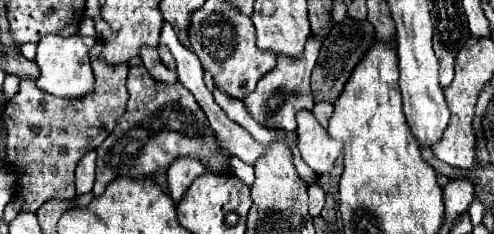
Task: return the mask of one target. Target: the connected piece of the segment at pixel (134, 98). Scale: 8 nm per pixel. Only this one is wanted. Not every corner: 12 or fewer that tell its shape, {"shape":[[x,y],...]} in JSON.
{"shape":[[132,66],[130,100],[96,150],[94,196],[176,158],[230,172],[208,118],[176,82]]}

